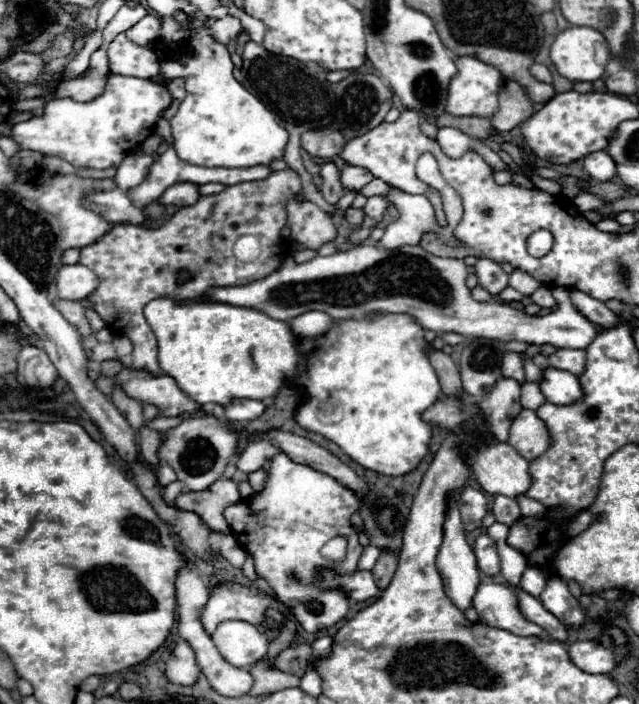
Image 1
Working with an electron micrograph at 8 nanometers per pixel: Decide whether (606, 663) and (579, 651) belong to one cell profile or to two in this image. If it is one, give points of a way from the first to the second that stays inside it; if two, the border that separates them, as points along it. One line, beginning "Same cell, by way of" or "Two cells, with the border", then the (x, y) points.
Same cell, by way of (578, 658)

